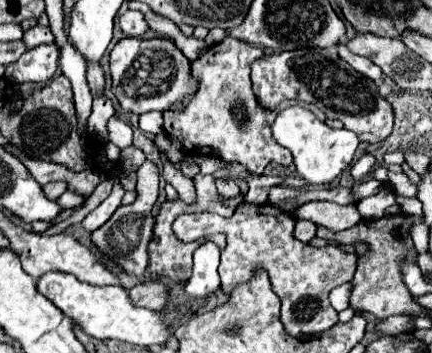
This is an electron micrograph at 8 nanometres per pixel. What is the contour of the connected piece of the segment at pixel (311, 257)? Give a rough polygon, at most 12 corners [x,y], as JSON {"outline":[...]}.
{"outline":[[276,205],[184,213],[184,243],[224,233],[222,291],[264,269],[286,333],[334,327],[328,293],[354,277],[340,245],[294,237]]}

